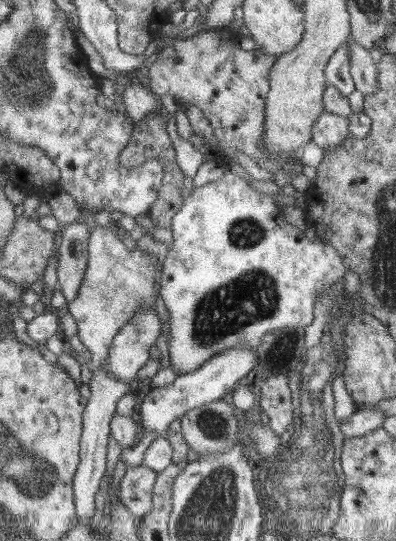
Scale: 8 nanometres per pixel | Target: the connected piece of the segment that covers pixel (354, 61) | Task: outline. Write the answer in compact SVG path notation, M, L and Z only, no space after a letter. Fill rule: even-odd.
M349 37L351 43L351 75L356 83L356 89L364 96L373 94L379 90L377 83L378 57L376 54L365 48L353 37Z

